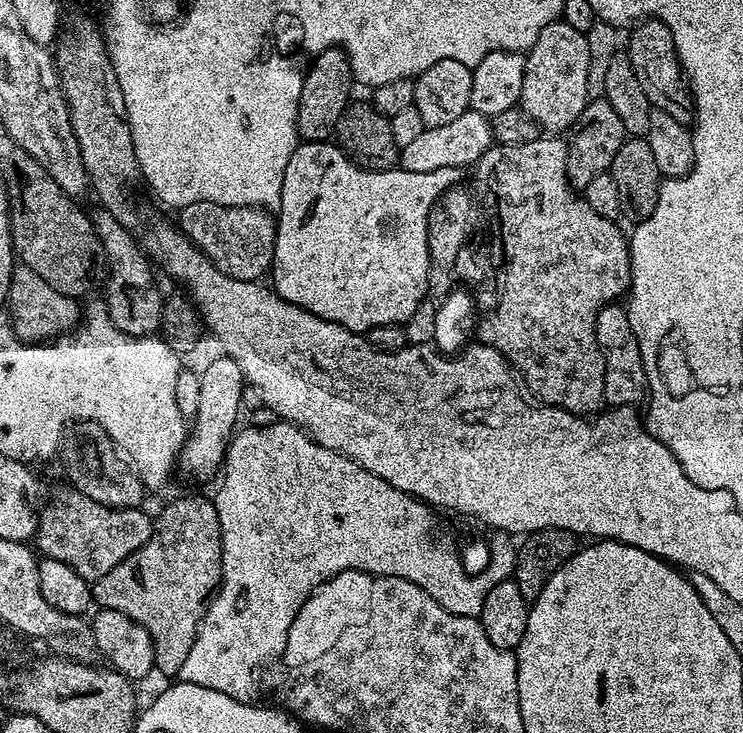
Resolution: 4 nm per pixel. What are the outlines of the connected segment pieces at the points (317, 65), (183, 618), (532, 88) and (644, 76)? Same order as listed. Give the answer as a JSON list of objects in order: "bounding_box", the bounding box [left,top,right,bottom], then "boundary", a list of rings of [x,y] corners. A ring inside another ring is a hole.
[{"bounding_box":[294,46,354,142],"boundary":[[[339,46],[327,48],[317,54],[316,59],[309,64],[308,71],[304,74],[302,90],[294,101],[294,106],[298,110],[296,131],[299,139],[304,142],[331,141],[338,126],[338,118],[342,118],[342,114],[353,99],[352,88],[354,89],[352,67],[343,48]]]},{"bounding_box":[92,496,222,677],"boundary":[[[180,496],[161,510],[160,517],[155,517],[146,546],[134,550],[130,558],[118,562],[110,574],[98,578],[92,584],[92,599],[100,608],[118,610],[118,614],[126,614],[126,618],[134,618],[138,626],[144,626],[146,634],[150,634],[154,642],[155,671],[175,677],[182,662],[186,662],[186,654],[190,654],[190,646],[194,646],[198,626],[220,586],[221,574],[222,538],[215,503],[204,496]]]},{"bounding_box":[519,22,590,133],"boundary":[[[563,22],[546,26],[524,57],[519,107],[545,133],[567,133],[588,104],[589,70],[590,46],[587,35]]]},{"bounding_box":[626,18,694,125],"boundary":[[[655,18],[637,23],[629,32],[632,33],[626,36],[626,55],[630,66],[634,66],[638,86],[642,86],[653,108],[670,114],[670,118],[678,118],[678,122],[691,125],[694,120],[693,96],[686,87],[686,73],[676,53],[672,32]]]}]

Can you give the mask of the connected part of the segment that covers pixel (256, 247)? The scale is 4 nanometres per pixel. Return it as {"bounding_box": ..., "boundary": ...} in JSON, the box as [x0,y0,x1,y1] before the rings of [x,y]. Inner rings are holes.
{"bounding_box":[178,202,276,280],"boundary":[[[194,202],[188,204],[186,207],[179,209],[178,216],[178,227],[181,232],[187,236],[188,240],[192,245],[196,247],[214,265],[219,272],[224,272],[228,276],[232,277],[233,280],[255,280],[261,279],[260,275],[267,273],[272,267],[272,255],[274,254],[274,246],[276,245],[276,221],[271,215],[263,208],[239,208],[238,206],[222,206],[218,202]]]}

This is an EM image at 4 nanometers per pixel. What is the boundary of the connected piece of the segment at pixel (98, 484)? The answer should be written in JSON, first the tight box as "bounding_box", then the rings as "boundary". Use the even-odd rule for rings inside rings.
{"bounding_box":[58,422,146,508],"boundary":[[[91,422],[77,423],[65,435],[58,456],[64,459],[67,483],[86,494],[86,498],[94,498],[94,502],[107,508],[139,508],[145,503],[146,489],[140,476],[132,469],[131,460],[120,451],[110,434],[102,430],[102,426]]]}

